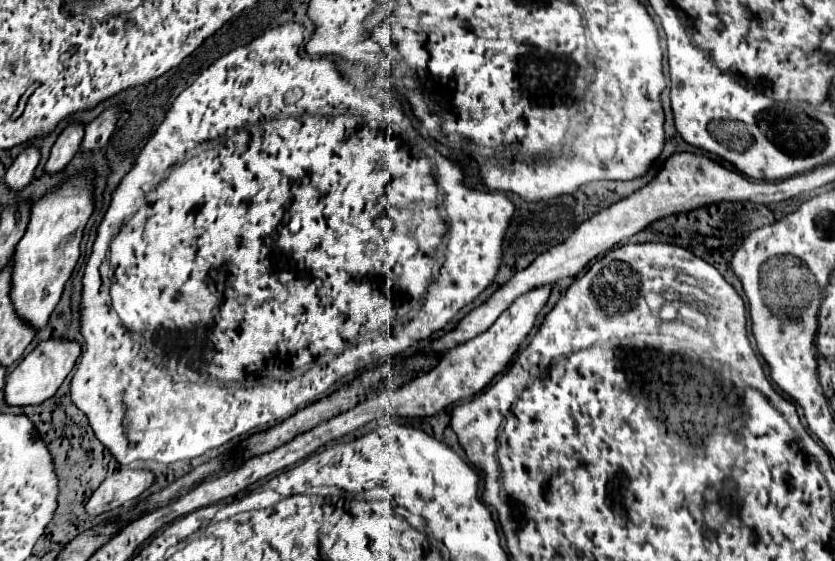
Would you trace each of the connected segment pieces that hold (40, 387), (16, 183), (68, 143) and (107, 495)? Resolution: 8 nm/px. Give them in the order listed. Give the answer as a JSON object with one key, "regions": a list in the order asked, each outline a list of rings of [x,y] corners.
{"regions":[[[[54,336],[48,338],[48,340],[42,340],[8,374],[6,386],[4,386],[6,402],[10,406],[24,406],[24,404],[38,404],[38,402],[44,402],[44,400],[52,398],[52,394],[56,394],[56,390],[62,386],[62,382],[70,374],[70,370],[72,370],[72,366],[74,366],[78,356],[80,356],[80,344],[76,340],[54,338]]],[[[36,146],[24,148],[18,154],[18,158],[12,162],[12,166],[8,168],[6,184],[12,190],[22,190],[32,180],[32,174],[34,174],[38,162],[40,162],[40,148],[36,148]]],[[[70,122],[58,136],[58,140],[54,142],[52,146],[52,152],[50,152],[50,160],[46,164],[46,172],[58,172],[62,170],[70,160],[72,156],[78,152],[80,144],[82,144],[82,138],[84,138],[84,128],[86,124],[84,122]]],[[[122,468],[108,476],[100,488],[86,502],[86,512],[90,516],[98,516],[104,512],[112,512],[124,504],[136,500],[150,484],[154,482],[152,472],[148,470],[130,470]]]]}

